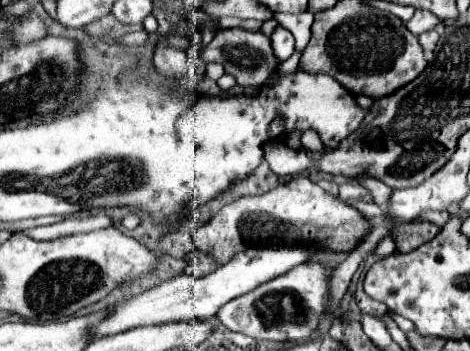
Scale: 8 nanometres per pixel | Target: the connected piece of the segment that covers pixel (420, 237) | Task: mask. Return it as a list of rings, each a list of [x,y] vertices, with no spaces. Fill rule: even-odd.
[[[404,222],[404,224],[396,224],[392,236],[396,240],[396,250],[410,252],[416,246],[432,240],[439,232],[440,228],[431,222],[420,222],[420,224]]]

